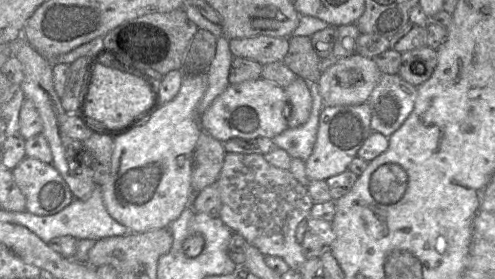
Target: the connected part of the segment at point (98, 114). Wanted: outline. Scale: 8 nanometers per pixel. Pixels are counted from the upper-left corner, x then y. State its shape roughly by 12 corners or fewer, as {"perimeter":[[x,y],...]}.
{"perimeter":[[97,62],[87,114],[109,127],[154,104],[145,80]]}

